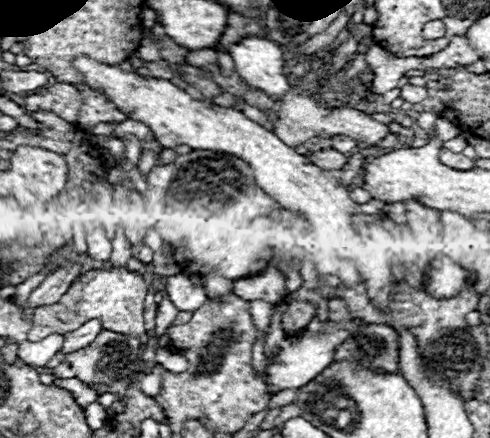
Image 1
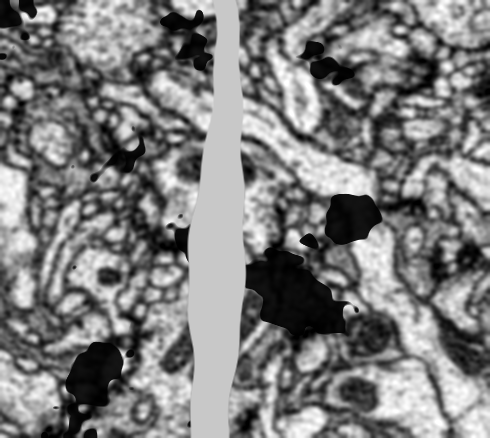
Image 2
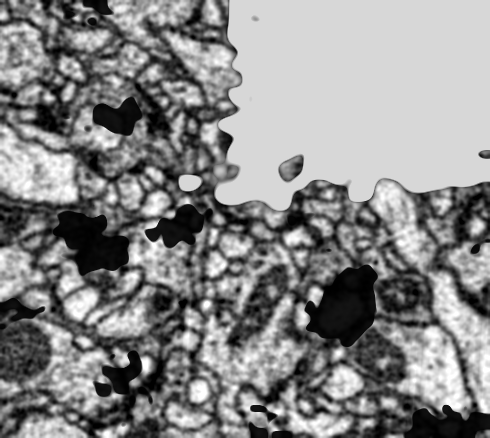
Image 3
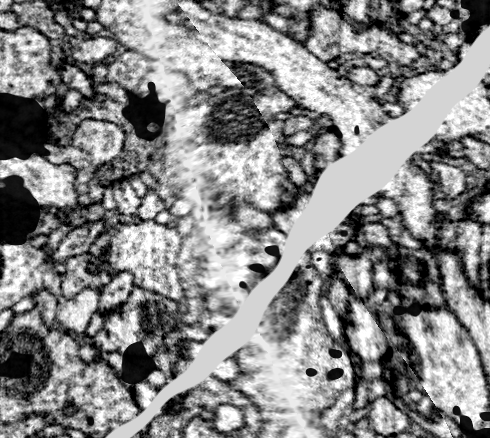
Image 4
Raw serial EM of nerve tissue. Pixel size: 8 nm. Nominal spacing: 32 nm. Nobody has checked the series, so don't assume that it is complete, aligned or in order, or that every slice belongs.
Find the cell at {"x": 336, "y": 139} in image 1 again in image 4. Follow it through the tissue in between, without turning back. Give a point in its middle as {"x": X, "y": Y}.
{"x": 376, "y": 62}

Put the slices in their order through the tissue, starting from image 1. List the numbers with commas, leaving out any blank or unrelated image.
1, 4, 3, 2

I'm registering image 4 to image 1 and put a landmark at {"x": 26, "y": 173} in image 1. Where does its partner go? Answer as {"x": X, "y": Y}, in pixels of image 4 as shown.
{"x": 85, "y": 147}

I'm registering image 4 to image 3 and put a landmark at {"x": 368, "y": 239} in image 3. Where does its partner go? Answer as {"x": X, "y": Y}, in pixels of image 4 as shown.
{"x": 376, "y": 216}

